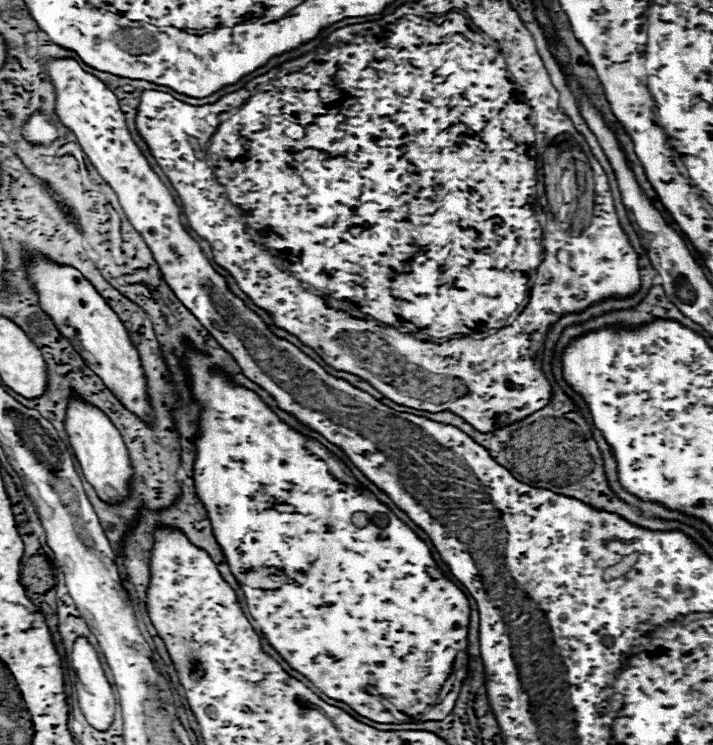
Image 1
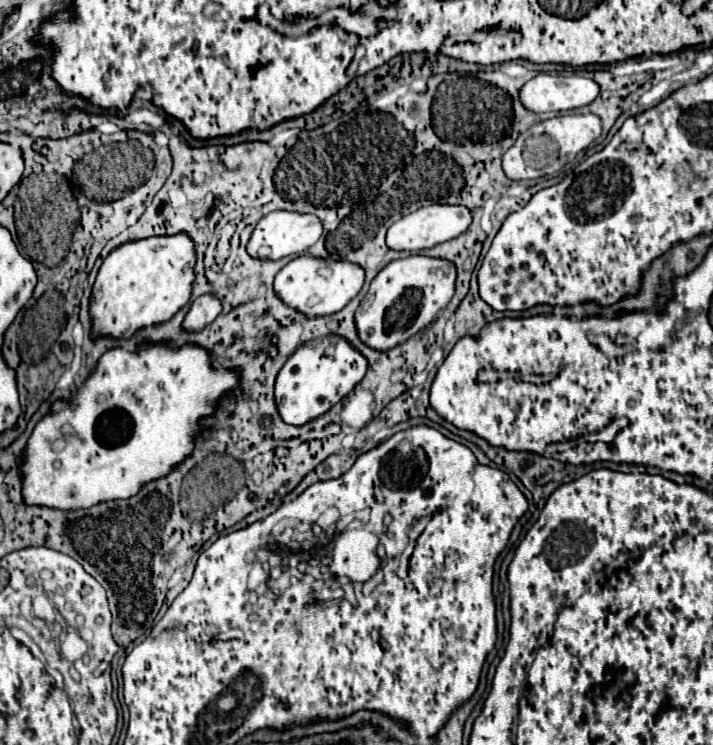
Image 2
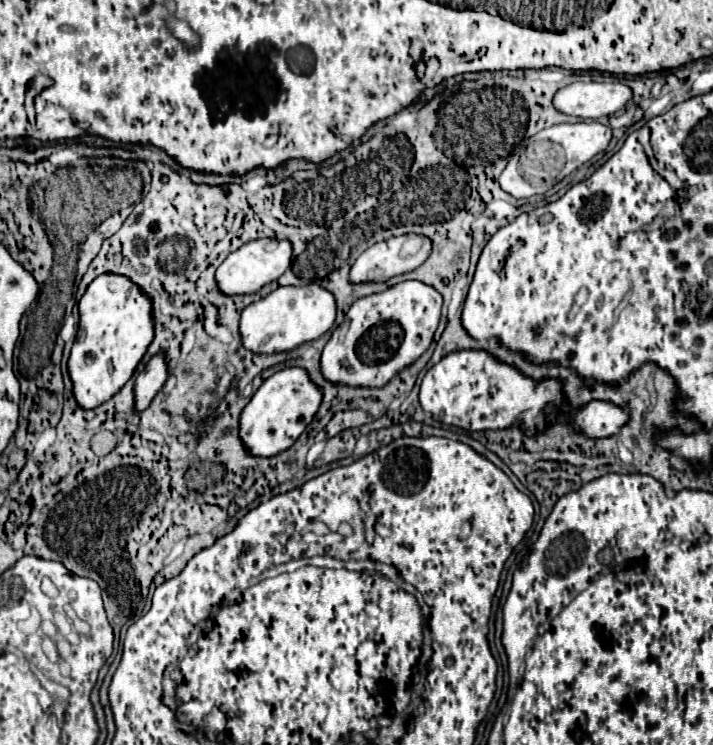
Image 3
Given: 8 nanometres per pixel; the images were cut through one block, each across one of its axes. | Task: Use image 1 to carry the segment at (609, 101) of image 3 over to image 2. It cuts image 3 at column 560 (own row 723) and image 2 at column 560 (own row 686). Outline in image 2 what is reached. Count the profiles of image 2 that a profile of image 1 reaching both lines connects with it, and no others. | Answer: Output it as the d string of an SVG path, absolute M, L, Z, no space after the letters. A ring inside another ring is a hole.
M539 73L520 90L522 104L532 112L566 112L588 106L600 94L600 86L579 73L553 76Z

